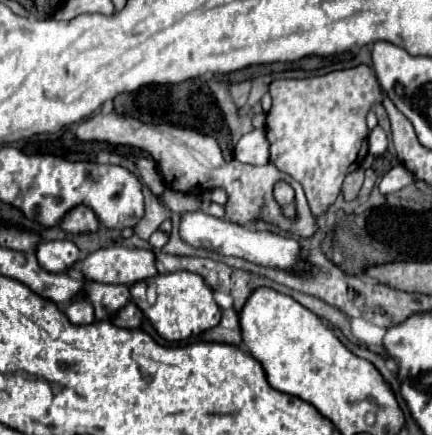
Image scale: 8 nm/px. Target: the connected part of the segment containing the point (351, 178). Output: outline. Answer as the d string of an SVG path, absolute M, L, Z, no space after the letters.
M359 167L359 169L355 169L353 173L349 173L345 177L345 183L343 183L343 197L345 197L345 201L353 201L357 197L357 193L359 193L361 185L363 185L363 169Z

